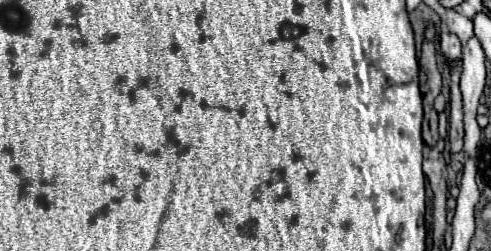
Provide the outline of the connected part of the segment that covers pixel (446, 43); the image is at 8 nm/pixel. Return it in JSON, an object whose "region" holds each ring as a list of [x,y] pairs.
{"region":[[[449,31],[441,33],[441,51],[447,59],[459,59],[461,57],[461,41],[457,41],[455,33],[449,33]]]}

